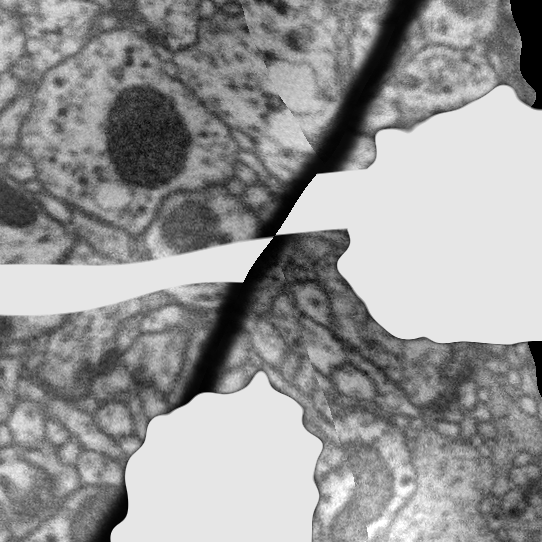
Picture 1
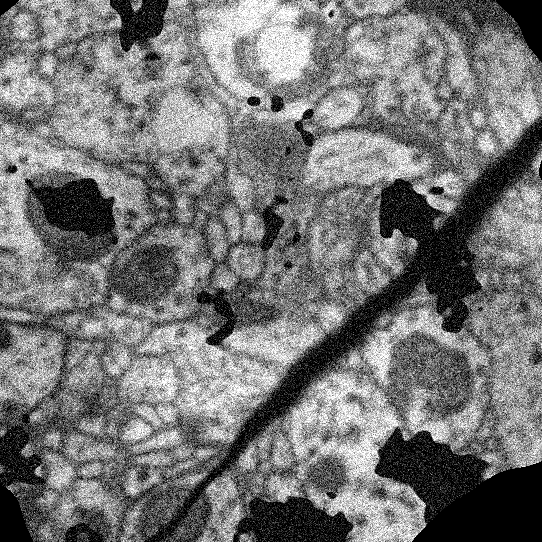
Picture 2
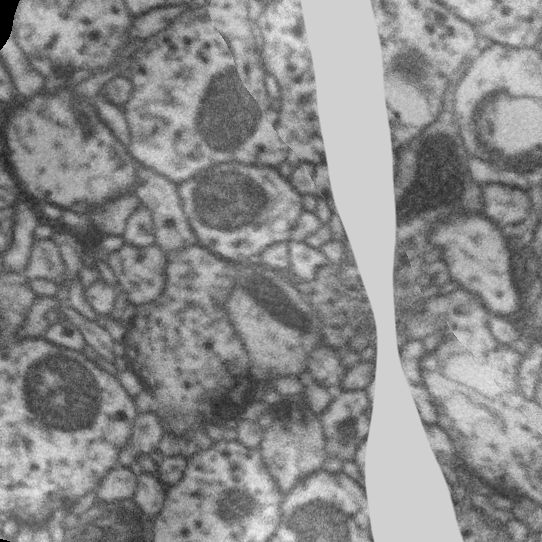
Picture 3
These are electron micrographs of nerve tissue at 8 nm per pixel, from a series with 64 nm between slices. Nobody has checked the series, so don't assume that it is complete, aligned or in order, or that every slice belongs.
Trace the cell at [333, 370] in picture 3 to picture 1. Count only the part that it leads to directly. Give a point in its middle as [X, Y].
[268, 343]

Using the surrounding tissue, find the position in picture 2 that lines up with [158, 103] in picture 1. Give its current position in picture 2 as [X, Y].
[61, 178]

